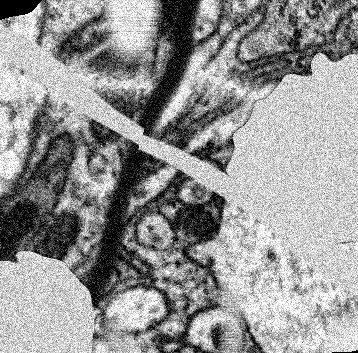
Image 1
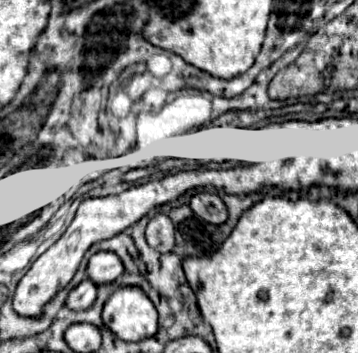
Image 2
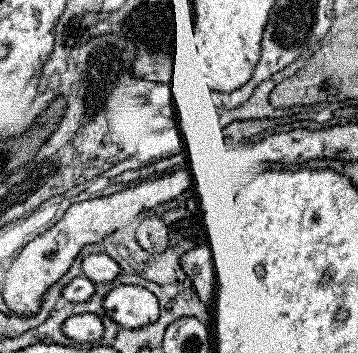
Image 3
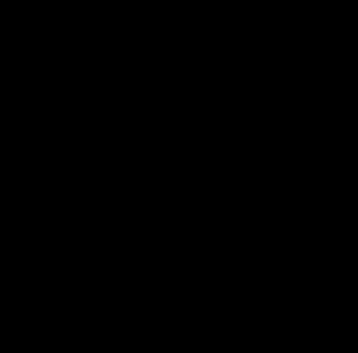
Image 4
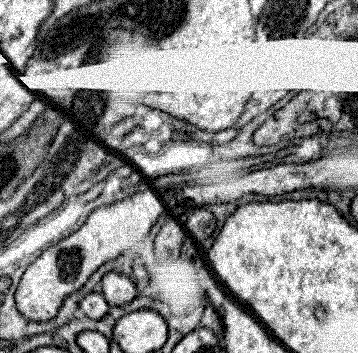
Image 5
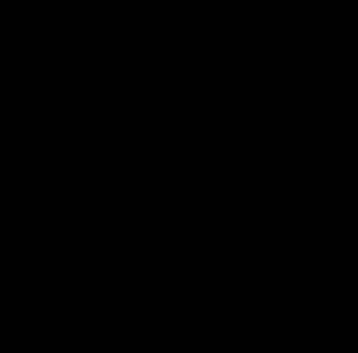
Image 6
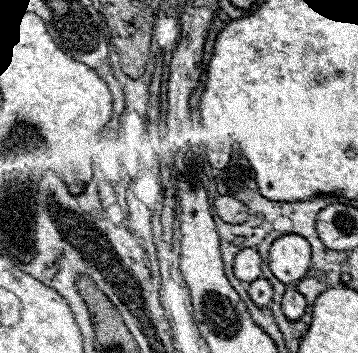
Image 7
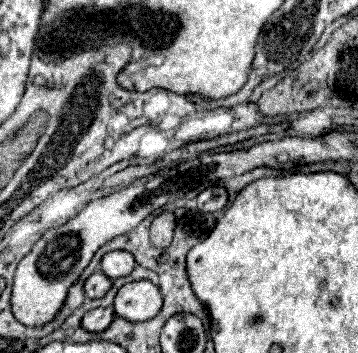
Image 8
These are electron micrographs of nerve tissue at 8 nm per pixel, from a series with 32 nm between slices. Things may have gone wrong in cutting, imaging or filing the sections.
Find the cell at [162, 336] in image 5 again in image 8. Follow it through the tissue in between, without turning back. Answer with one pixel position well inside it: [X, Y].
[140, 301]

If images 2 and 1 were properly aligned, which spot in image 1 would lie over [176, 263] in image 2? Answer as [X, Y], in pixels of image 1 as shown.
[183, 255]

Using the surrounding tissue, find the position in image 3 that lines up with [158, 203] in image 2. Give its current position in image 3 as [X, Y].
[148, 205]

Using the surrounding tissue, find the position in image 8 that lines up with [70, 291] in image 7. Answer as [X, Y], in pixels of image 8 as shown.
[30, 106]

